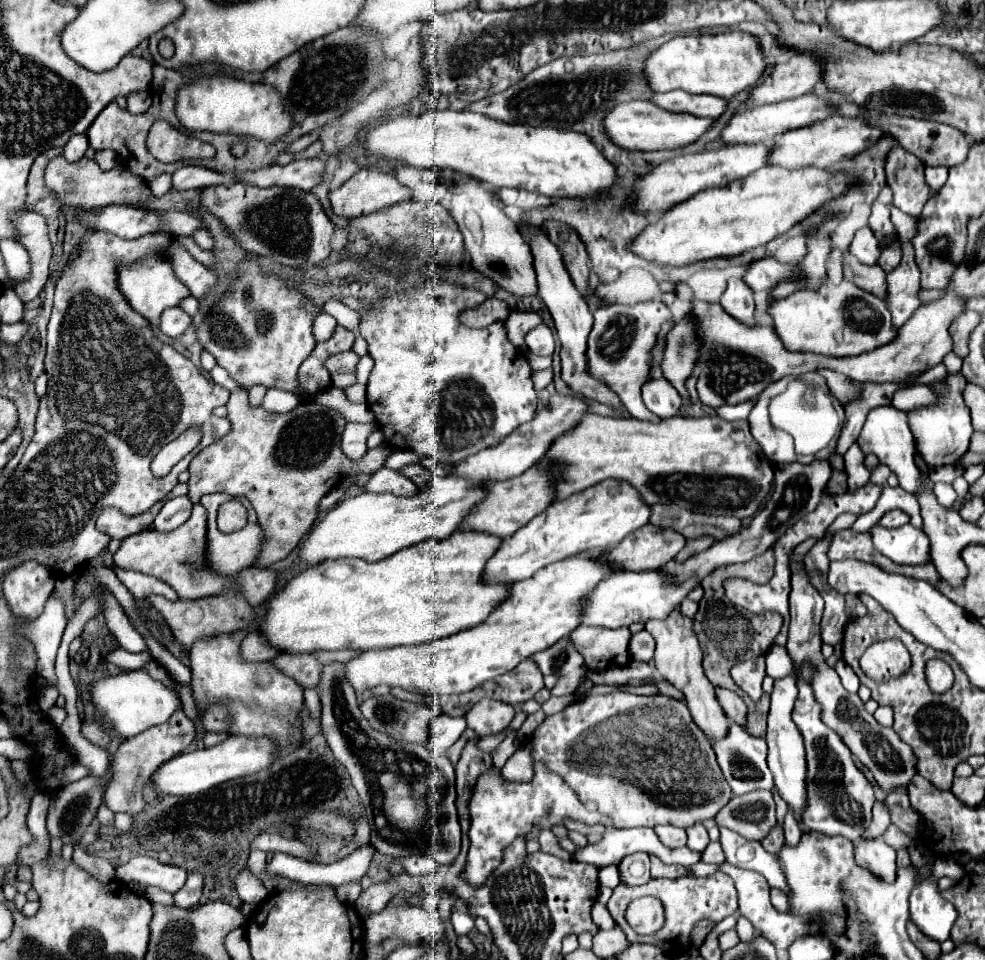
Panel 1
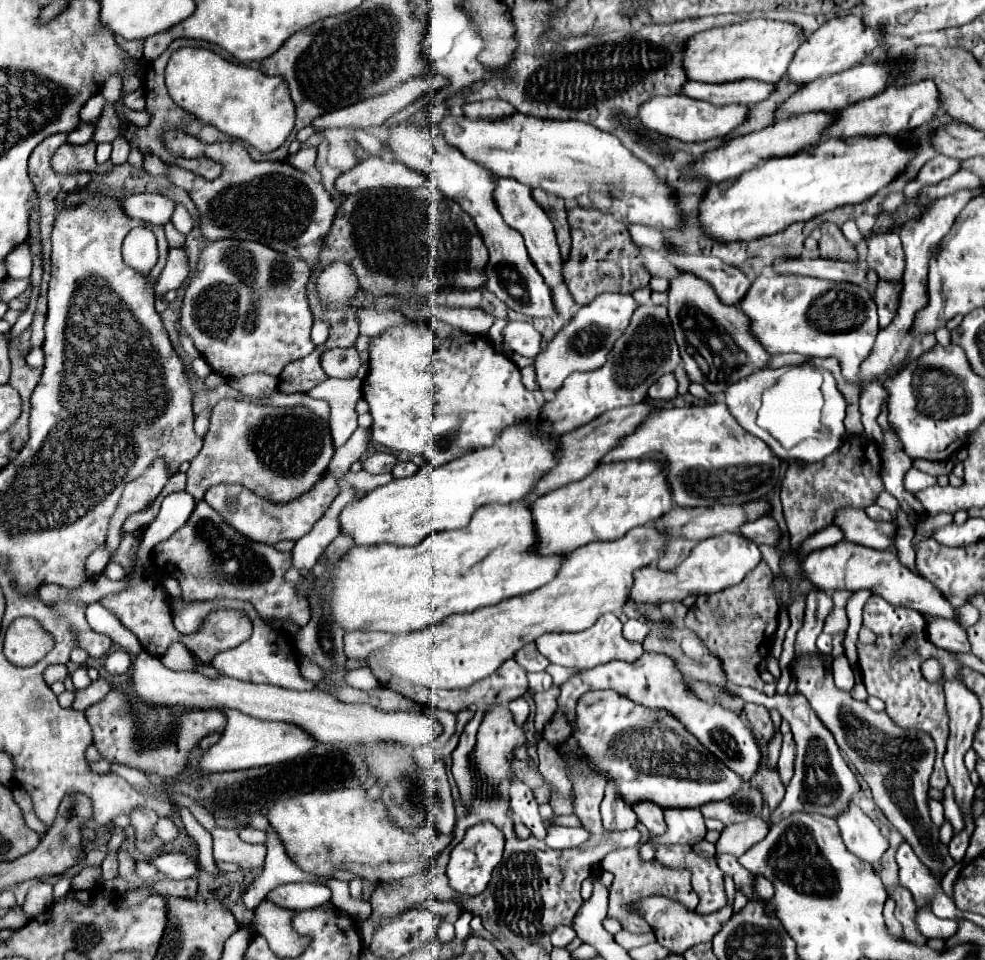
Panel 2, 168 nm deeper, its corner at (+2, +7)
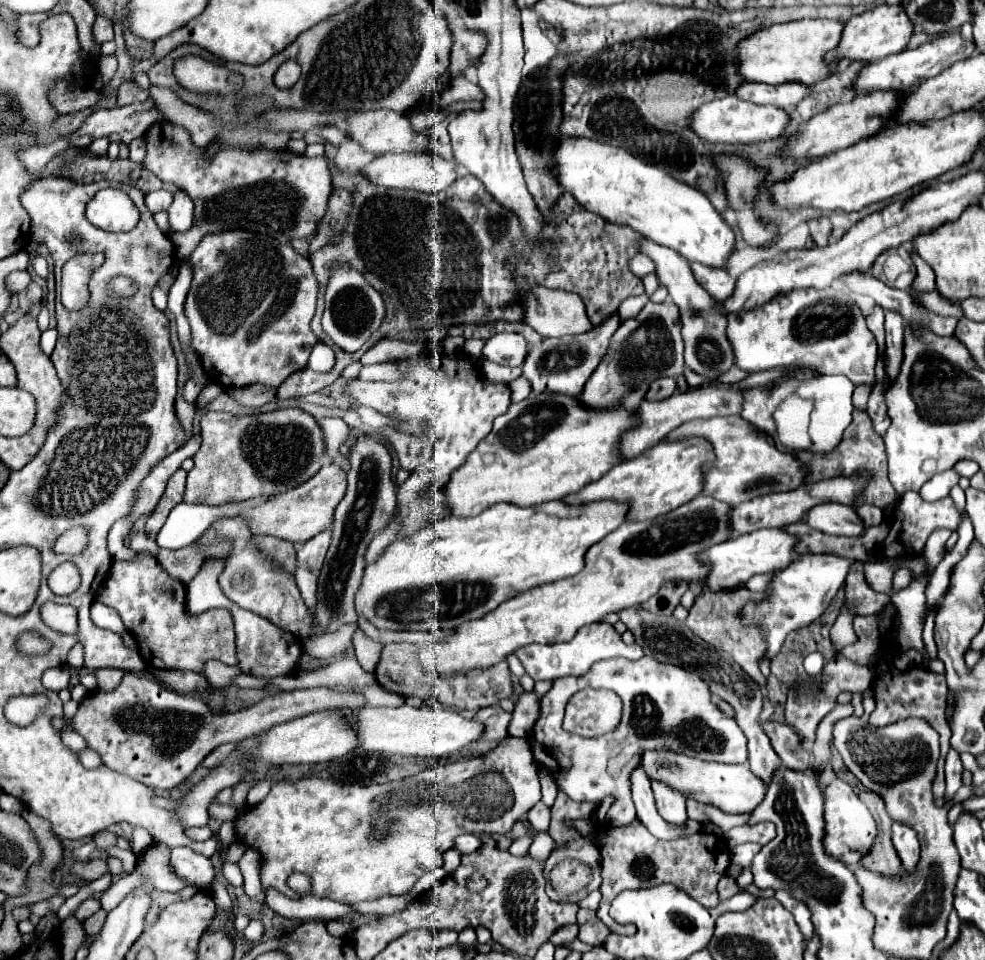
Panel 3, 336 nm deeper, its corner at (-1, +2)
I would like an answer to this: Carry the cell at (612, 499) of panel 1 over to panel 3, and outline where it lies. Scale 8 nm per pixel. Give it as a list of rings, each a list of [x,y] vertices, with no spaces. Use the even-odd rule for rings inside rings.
[[[683,438],[675,442],[659,442],[657,446],[649,448],[645,454],[637,458],[621,462],[605,474],[605,478],[585,486],[583,490],[569,494],[563,498],[569,504],[585,504],[593,500],[621,500],[629,502],[629,518],[627,520],[651,520],[669,510],[683,506],[685,502],[693,500],[703,490],[703,466],[713,462],[715,452],[713,446],[705,438]]]

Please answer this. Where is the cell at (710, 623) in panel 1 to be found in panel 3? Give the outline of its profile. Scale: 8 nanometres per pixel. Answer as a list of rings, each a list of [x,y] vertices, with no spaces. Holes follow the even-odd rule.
[[[735,588],[735,590],[719,590],[719,592],[711,592],[711,590],[703,590],[697,598],[695,604],[689,610],[687,616],[687,626],[693,630],[695,636],[703,638],[705,642],[713,644],[719,650],[725,650],[731,654],[731,658],[757,682],[757,684],[765,684],[765,676],[759,672],[757,662],[763,658],[765,652],[765,642],[761,642],[761,638],[757,638],[757,630],[745,630],[745,626],[741,626],[741,622],[737,622],[737,608],[741,608],[745,602],[753,600],[753,598],[761,598],[761,594],[753,594],[747,588]]]

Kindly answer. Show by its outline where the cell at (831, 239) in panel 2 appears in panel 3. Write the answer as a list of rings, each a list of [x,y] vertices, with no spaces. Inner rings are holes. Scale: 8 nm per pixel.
[[[813,218],[807,220],[807,226],[811,230],[811,238],[817,246],[827,246],[829,244],[829,236],[831,236],[831,222],[829,218]]]

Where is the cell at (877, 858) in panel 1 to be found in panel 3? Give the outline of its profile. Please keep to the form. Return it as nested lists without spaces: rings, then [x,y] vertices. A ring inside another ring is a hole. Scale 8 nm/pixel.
[[[833,778],[825,790],[825,810],[823,810],[823,818],[825,818],[825,834],[823,834],[823,848],[829,856],[839,858],[845,864],[859,864],[863,854],[869,852],[869,846],[873,844],[875,838],[875,822],[867,810],[867,806],[859,800],[859,796],[853,792],[853,788],[841,780],[841,778]]]

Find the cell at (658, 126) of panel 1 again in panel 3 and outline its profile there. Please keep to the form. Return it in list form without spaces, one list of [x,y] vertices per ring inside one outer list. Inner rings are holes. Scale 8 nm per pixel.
[[[727,96],[717,102],[709,102],[693,114],[693,130],[699,138],[707,142],[725,142],[725,144],[753,144],[753,142],[765,142],[779,138],[789,128],[789,114],[775,106],[759,106],[747,100],[741,100],[737,96]]]

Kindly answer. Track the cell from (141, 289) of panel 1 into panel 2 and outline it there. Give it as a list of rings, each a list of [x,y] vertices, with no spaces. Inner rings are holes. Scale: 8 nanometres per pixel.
[[[170,249],[168,261],[160,277],[152,285],[154,297],[158,299],[158,297],[164,297],[170,289],[180,289],[186,277],[188,277],[188,261],[184,255],[184,249]]]

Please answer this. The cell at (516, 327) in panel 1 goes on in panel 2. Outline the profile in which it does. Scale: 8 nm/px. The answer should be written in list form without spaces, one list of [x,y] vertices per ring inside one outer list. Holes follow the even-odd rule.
[[[496,319],[496,323],[488,331],[488,339],[496,345],[502,345],[502,329],[508,325],[508,319]]]

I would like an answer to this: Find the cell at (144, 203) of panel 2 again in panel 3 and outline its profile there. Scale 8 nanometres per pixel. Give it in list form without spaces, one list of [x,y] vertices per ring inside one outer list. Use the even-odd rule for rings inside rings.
[[[155,190],[155,192],[149,192],[147,198],[147,208],[155,214],[155,212],[161,212],[161,210],[167,210],[173,202],[173,194],[167,192],[167,190]]]

